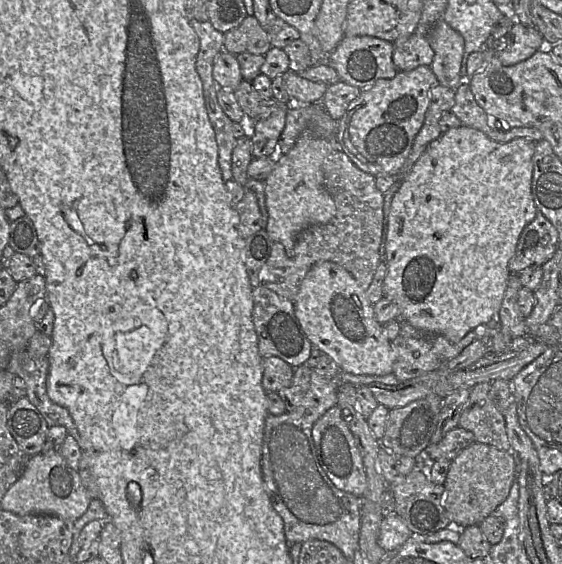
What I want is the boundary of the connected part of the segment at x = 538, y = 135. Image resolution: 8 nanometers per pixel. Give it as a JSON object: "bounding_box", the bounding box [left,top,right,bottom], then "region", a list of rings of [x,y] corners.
{"bounding_box":[451,83,544,143],"region":[[[461,83],[455,90],[455,104],[451,112],[463,125],[482,131],[496,142],[506,143],[522,137],[538,142],[544,138],[541,131],[535,127],[514,127],[507,131],[496,129],[496,123],[488,119],[487,113],[475,100],[468,83]]]}

